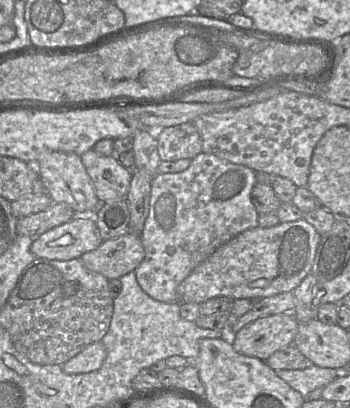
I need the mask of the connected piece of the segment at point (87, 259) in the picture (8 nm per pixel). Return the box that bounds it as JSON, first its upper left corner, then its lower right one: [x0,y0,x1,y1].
[79,232,145,280]

